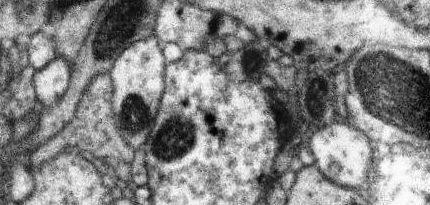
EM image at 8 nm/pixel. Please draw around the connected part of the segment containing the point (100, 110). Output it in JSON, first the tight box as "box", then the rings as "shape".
{"box":[30,74,134,186],"shape":[[[110,74],[95,75],[81,94],[75,117],[55,137],[51,137],[47,143],[43,143],[39,149],[30,153],[30,167],[37,167],[37,165],[43,165],[45,161],[55,159],[55,156],[65,149],[76,148],[80,153],[90,158],[99,157],[102,159],[116,179],[120,179],[123,183],[131,186],[131,163],[133,162],[134,151],[119,135],[119,129],[117,129],[113,115],[112,93],[113,84]]]}

